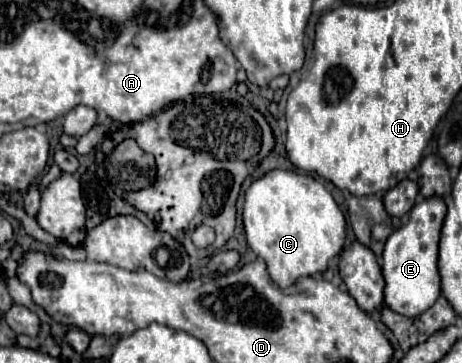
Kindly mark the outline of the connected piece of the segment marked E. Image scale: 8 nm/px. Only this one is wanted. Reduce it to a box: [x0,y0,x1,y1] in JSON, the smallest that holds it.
[382,198,446,318]

